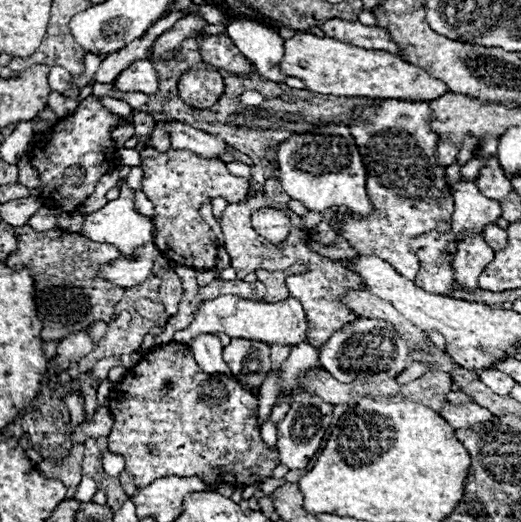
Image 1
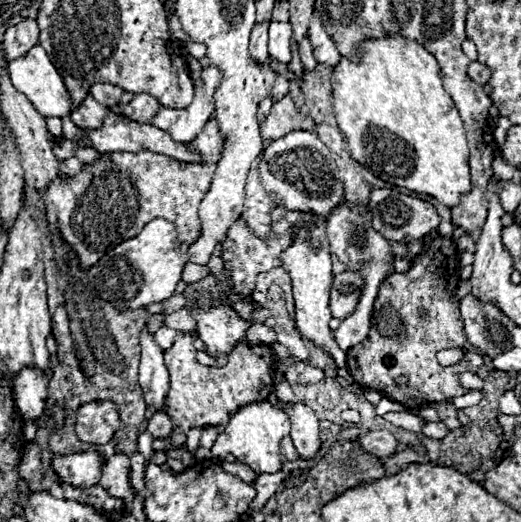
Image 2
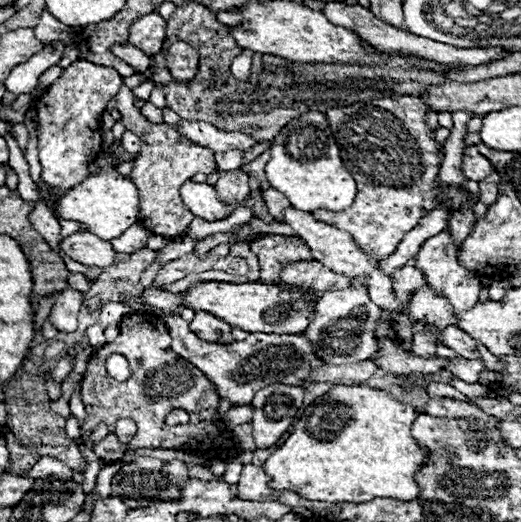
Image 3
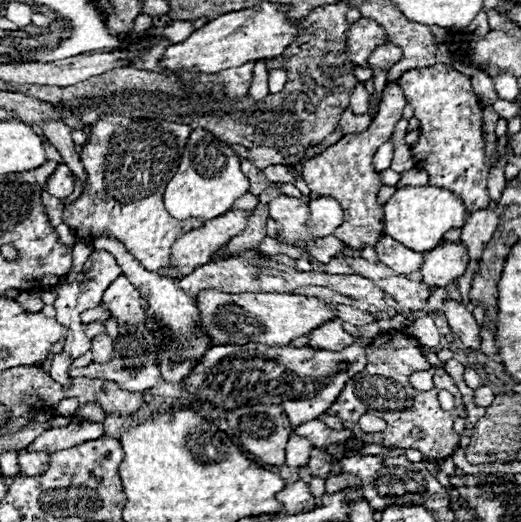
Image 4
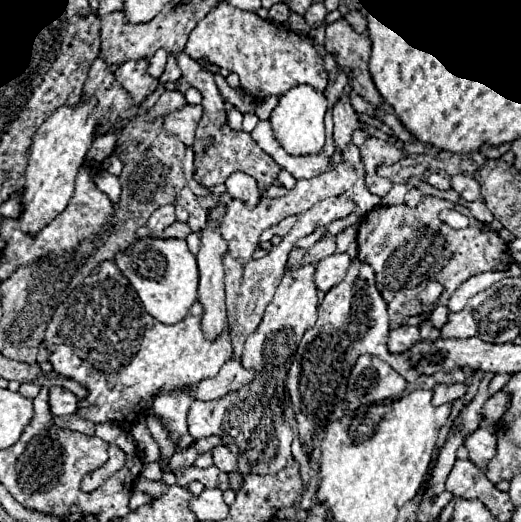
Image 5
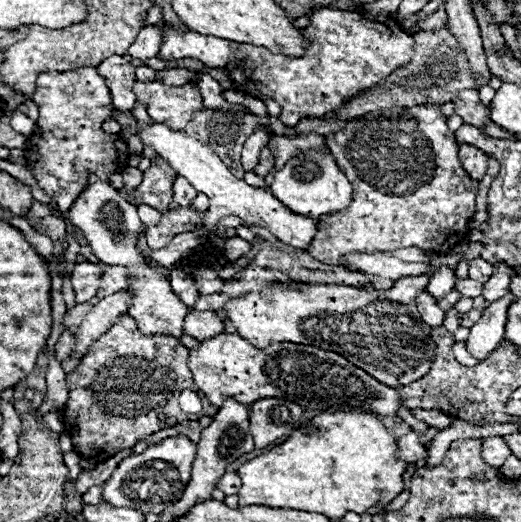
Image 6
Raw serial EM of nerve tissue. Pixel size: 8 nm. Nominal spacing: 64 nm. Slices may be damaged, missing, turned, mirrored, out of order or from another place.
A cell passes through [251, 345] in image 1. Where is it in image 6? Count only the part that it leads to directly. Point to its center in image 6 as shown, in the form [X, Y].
[201, 325]

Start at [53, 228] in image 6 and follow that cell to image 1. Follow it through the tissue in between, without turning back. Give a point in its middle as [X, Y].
[125, 272]

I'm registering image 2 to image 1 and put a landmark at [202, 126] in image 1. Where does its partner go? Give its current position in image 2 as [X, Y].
[138, 395]

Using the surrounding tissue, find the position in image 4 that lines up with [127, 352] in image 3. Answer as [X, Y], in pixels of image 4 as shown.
[411, 368]

